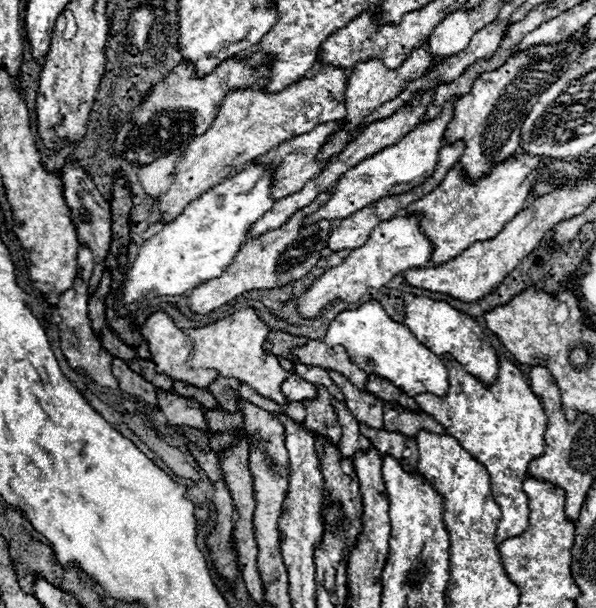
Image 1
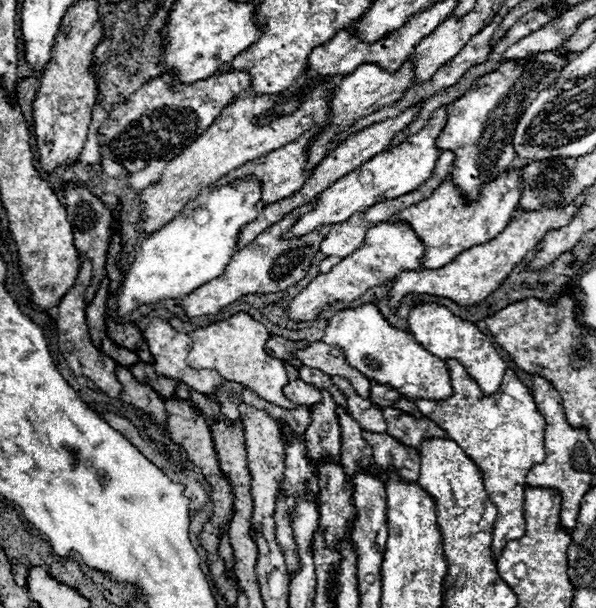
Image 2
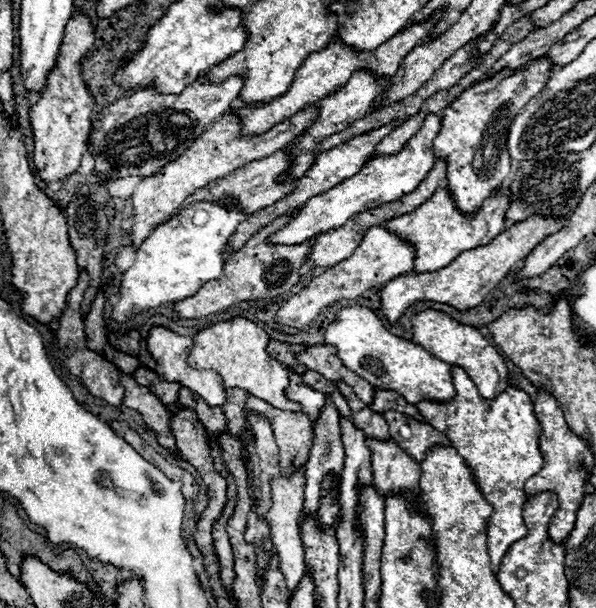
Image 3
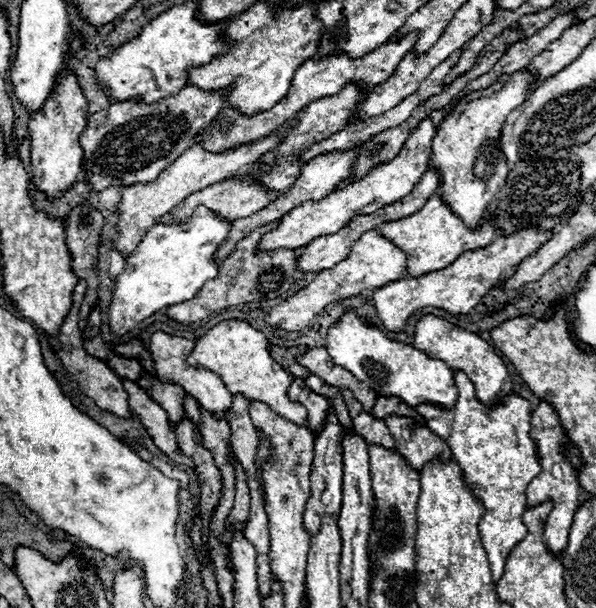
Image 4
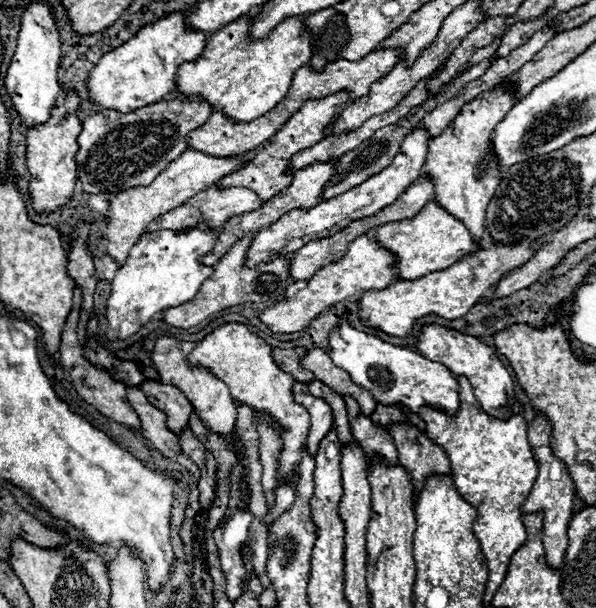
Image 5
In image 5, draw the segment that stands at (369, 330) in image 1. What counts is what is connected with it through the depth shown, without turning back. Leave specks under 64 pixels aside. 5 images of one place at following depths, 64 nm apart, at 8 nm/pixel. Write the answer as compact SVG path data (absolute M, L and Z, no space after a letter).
M342 322L332 328L328 342L332 362L346 370L356 384L370 390L376 402L404 404L414 412L422 406L438 406L446 414L458 412L458 380L444 364L426 360L422 354L408 348L388 344L380 336L356 330L350 322Z

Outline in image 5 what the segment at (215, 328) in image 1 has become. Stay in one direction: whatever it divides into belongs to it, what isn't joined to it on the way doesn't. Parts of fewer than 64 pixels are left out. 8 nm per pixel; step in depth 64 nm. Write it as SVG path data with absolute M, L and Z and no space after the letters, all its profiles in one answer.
M228 322L224 326L218 326L216 330L212 330L204 340L200 340L196 344L196 348L188 354L188 362L198 368L200 366L206 368L216 378L226 382L226 386L230 388L230 394L236 402L248 404L250 408L264 410L264 412L272 414L272 418L278 424L284 426L284 430L286 430L284 454L280 454L278 474L282 478L292 476L294 468L298 466L298 462L302 458L300 448L306 442L306 436L310 430L310 416L302 404L294 402L294 398L292 398L294 378L276 366L276 362L272 358L272 348L260 336L256 336L246 324Z

